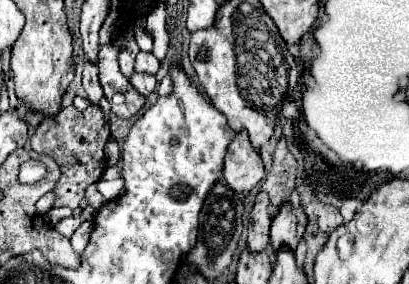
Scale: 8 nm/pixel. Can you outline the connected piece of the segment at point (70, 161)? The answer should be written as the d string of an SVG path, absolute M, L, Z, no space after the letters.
M90 104L84 112L76 110L74 106L62 108L56 116L46 116L40 126L36 128L30 144L32 150L50 154L62 170L62 176L54 188L56 202L54 206L66 206L76 210L80 206L80 200L86 194L86 188L94 182L98 182L106 170L106 158L104 158L104 146L110 136L110 130L106 128L106 122L102 118L100 106Z

